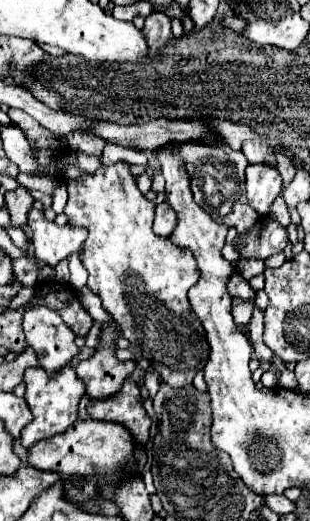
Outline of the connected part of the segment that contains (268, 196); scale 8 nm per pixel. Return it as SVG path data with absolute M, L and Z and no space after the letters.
M248 165L246 167L246 197L248 197L248 205L254 207L258 215L268 215L270 205L280 193L282 193L282 177L274 167L270 165Z

